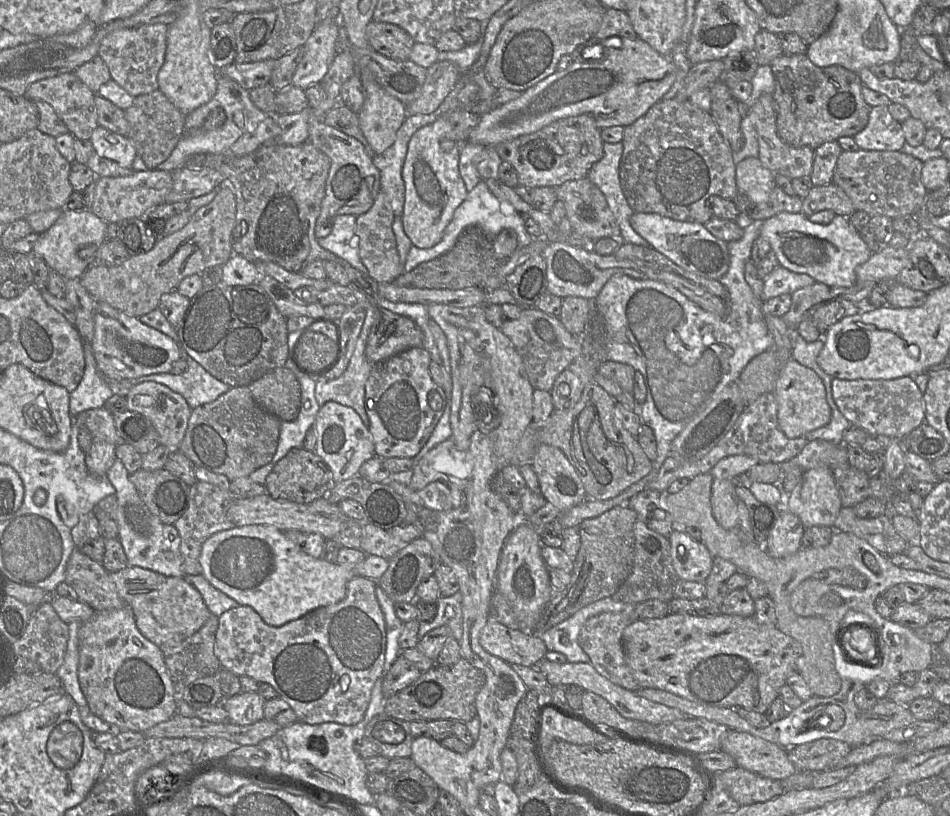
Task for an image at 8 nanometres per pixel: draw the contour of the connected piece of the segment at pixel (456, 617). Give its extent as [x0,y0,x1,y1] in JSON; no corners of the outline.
[418,591,463,642]

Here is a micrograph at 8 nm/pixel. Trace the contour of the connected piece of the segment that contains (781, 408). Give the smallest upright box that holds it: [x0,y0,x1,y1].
[773,357,831,438]

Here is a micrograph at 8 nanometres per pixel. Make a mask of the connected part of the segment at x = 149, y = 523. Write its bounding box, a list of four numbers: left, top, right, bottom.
[106,458,185,577]

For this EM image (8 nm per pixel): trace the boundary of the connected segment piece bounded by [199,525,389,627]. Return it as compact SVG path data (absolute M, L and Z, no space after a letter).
M246 525L213 534L203 543L199 562L202 575L212 586L239 605L252 607L266 624L275 627L296 620L320 607L342 601L346 596L347 583L352 578L363 576L377 581L389 565L389 560L376 555L367 555L364 561L357 564L329 563L321 558L313 558L290 541L283 531L268 525Z

